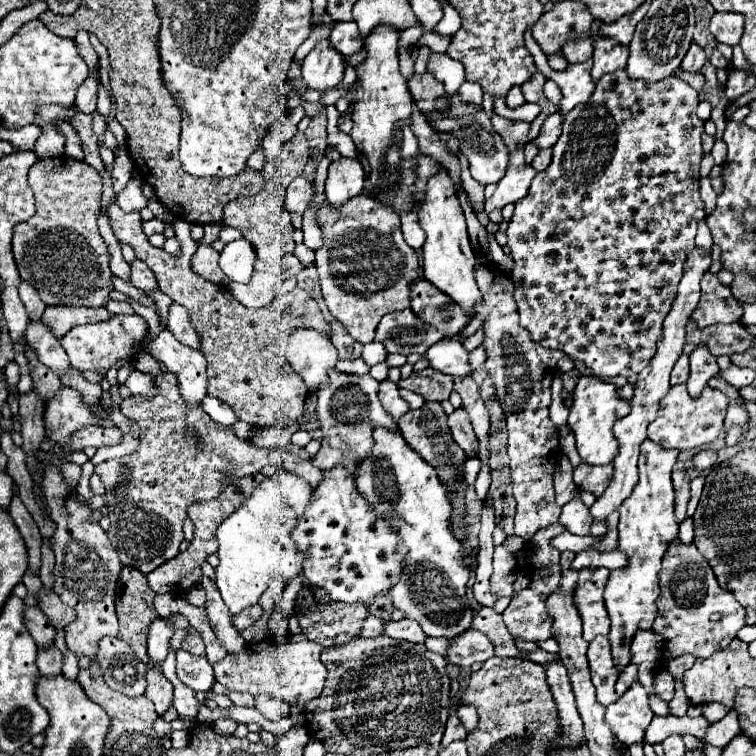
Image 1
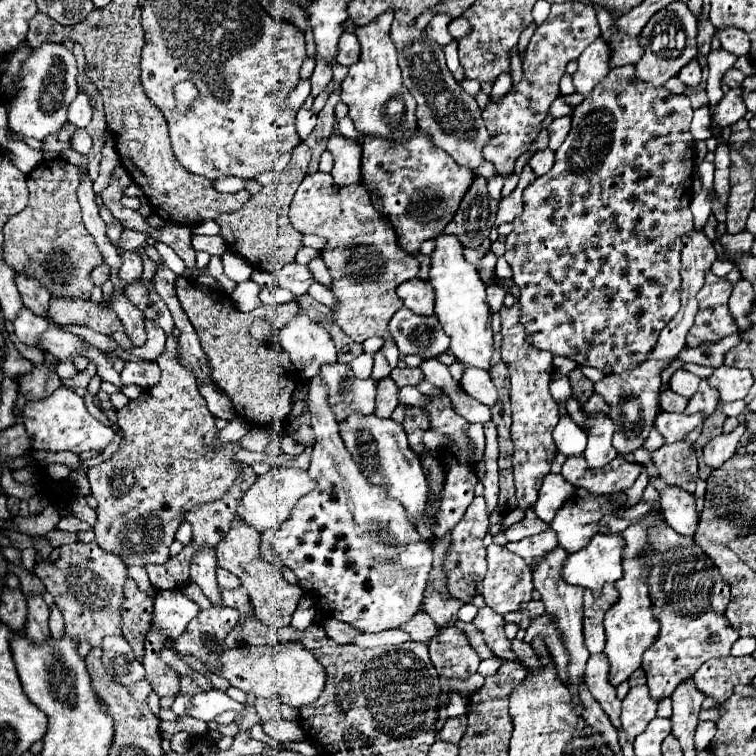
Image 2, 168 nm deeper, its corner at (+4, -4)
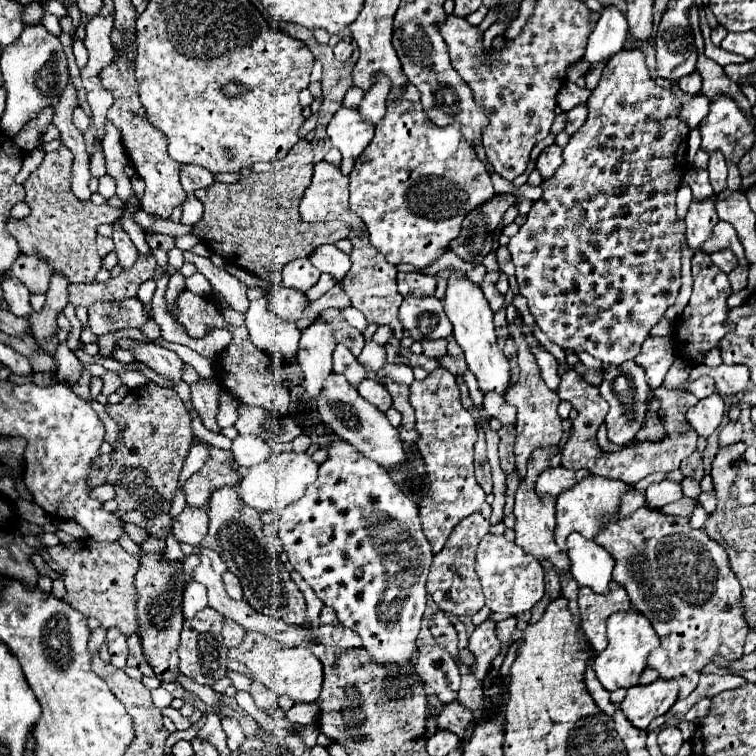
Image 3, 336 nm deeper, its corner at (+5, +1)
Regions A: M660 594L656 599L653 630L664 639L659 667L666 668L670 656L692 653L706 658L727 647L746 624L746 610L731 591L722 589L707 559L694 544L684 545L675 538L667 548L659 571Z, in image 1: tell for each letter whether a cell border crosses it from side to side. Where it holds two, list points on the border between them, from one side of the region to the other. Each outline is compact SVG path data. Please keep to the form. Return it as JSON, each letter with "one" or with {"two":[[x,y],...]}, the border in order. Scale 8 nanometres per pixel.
{"A":"one"}

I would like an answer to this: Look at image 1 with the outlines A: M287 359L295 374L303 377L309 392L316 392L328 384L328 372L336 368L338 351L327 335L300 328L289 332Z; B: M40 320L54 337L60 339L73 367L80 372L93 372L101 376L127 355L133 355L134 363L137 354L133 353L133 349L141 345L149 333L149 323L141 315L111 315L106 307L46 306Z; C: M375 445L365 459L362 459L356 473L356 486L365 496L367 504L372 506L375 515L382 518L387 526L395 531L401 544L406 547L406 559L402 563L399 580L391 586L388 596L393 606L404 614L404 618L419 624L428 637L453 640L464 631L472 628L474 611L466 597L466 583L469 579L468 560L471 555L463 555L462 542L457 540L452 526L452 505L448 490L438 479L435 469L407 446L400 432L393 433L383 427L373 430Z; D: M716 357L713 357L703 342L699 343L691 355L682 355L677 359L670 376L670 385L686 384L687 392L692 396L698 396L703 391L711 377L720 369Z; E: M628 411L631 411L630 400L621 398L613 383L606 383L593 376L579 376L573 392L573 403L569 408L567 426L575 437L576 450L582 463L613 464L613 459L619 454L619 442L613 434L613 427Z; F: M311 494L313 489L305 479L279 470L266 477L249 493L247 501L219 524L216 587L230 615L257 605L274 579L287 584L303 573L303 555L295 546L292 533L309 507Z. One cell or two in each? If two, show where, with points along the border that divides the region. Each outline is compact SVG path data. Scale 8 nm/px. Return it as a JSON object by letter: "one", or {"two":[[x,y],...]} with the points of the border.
{"A":"one","B":{"two":[[112,315],[104,320],[75,325],[60,339]]},"C":"one","D":{"two":[[688,356],[689,372],[685,380],[686,383]]},"E":"one","F":"one"}

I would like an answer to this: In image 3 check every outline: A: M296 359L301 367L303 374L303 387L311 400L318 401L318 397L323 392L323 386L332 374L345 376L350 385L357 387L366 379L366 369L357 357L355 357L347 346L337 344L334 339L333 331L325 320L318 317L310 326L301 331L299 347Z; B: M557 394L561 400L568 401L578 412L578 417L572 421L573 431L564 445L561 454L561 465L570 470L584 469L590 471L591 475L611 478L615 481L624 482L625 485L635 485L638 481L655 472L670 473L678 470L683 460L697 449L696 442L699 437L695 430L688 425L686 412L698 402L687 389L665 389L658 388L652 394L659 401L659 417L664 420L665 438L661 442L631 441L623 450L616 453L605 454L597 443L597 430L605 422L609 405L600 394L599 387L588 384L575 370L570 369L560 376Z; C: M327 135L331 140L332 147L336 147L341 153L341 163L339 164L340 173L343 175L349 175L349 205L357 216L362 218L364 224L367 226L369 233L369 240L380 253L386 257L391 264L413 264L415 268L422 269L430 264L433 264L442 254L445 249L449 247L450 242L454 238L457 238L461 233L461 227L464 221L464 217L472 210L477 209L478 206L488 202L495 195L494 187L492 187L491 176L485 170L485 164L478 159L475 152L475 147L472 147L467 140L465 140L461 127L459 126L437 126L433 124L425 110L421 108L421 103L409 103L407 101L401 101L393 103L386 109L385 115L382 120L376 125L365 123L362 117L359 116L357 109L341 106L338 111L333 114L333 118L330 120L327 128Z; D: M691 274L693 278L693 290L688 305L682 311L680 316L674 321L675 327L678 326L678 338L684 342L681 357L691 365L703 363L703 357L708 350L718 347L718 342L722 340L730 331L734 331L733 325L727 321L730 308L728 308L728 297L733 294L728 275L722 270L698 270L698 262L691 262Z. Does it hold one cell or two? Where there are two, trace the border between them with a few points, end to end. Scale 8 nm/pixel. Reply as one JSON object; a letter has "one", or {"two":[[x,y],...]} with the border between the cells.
{"A":{"two":[[337,344],[331,354],[331,369],[333,373]]},"B":"one","C":{"two":[[375,125],[371,140],[357,156],[349,174]]},"D":"one"}

